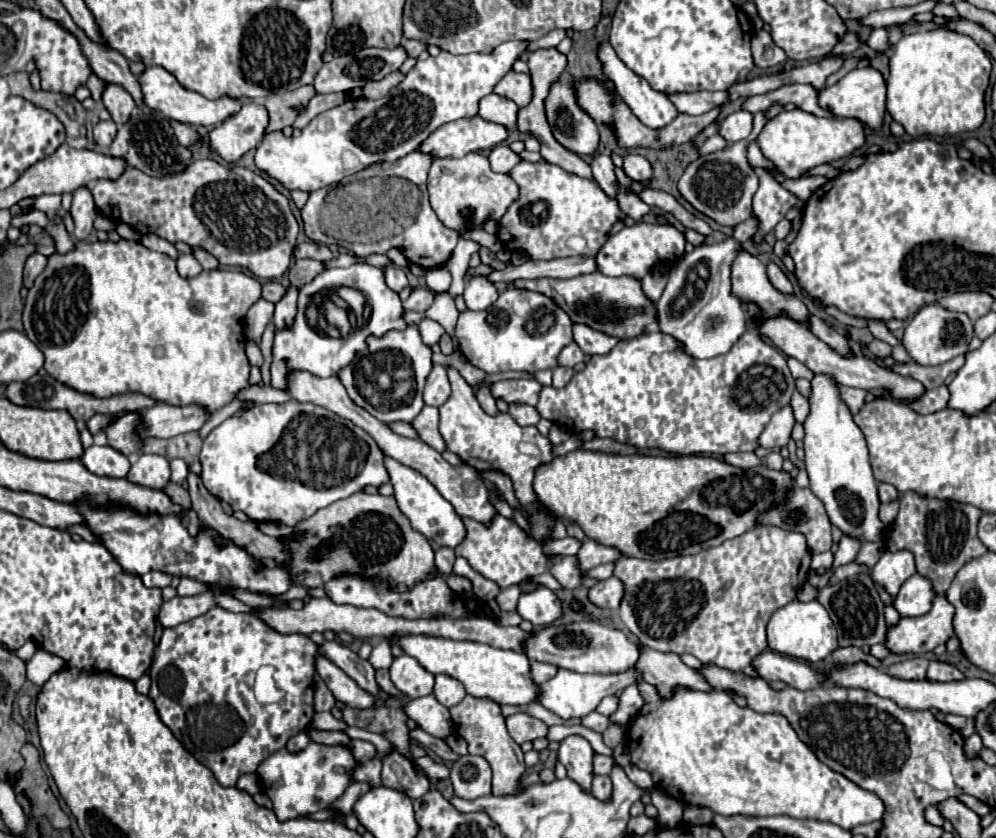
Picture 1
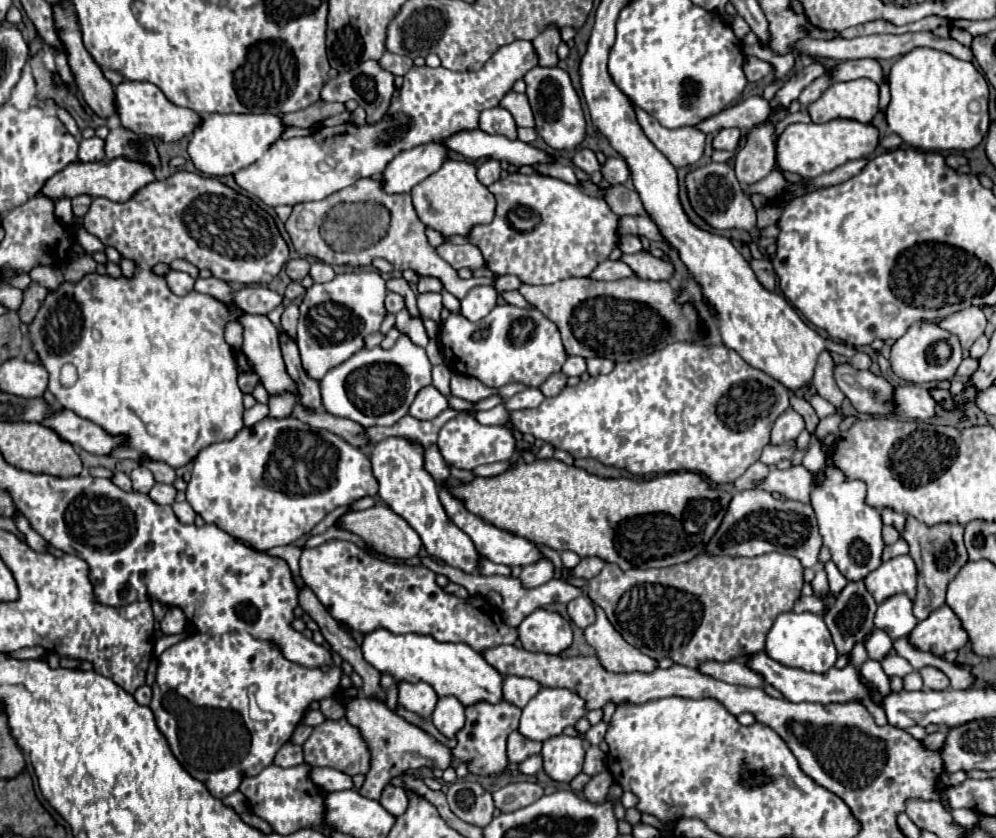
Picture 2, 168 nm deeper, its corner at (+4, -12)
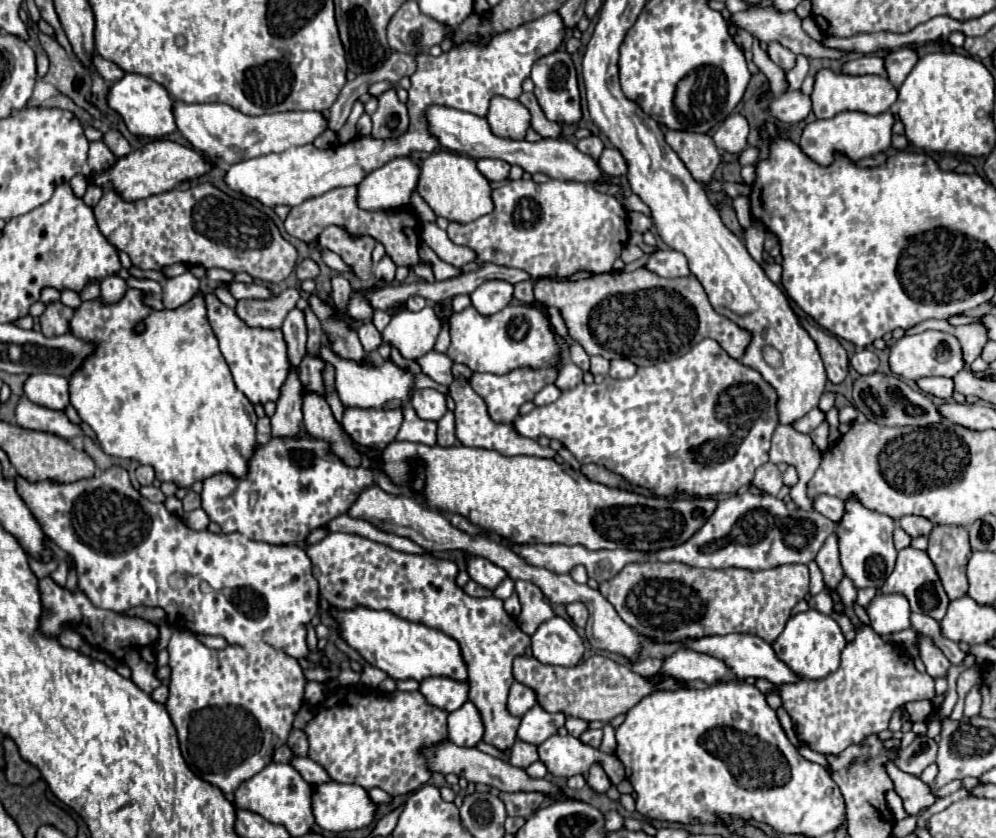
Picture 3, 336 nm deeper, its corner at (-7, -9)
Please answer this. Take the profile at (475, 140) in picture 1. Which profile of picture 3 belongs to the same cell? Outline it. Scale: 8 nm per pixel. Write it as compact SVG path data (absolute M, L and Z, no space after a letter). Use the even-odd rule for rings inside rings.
M412 156L390 160L358 184L358 206L364 210L396 210L398 206L408 206L420 172L420 162Z

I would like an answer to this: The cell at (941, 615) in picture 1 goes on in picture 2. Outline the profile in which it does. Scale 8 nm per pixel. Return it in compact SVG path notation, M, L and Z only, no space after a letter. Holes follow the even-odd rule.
M943 605L935 609L935 613L931 613L925 621L917 623L909 635L909 641L921 651L943 655L947 651L959 651L969 641L969 637L959 617L955 617L955 611L949 605Z

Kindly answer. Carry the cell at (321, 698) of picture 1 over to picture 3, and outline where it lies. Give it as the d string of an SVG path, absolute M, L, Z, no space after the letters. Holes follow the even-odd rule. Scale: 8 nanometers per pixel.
M292 730L290 738L288 738L288 746L292 748L294 754L298 756L306 756L308 754L308 736L302 730Z

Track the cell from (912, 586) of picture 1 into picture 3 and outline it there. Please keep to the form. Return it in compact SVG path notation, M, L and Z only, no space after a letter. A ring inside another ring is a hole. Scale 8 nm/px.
M878 594L878 598L874 598L866 612L872 620L872 630L880 636L912 628L912 610L908 598L902 594Z

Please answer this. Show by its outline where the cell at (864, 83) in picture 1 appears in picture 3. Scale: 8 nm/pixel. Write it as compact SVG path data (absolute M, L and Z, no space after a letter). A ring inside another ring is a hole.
M820 70L816 74L814 92L812 92L812 112L816 118L832 118L844 110L858 110L864 114L884 114L896 102L896 88L886 76L848 76L836 74L830 70Z

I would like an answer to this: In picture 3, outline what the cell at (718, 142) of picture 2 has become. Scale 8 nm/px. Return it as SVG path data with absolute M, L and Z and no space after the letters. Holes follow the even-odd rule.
M740 114L728 116L712 138L716 146L726 152L742 152L746 148L746 138L748 138L746 118Z

